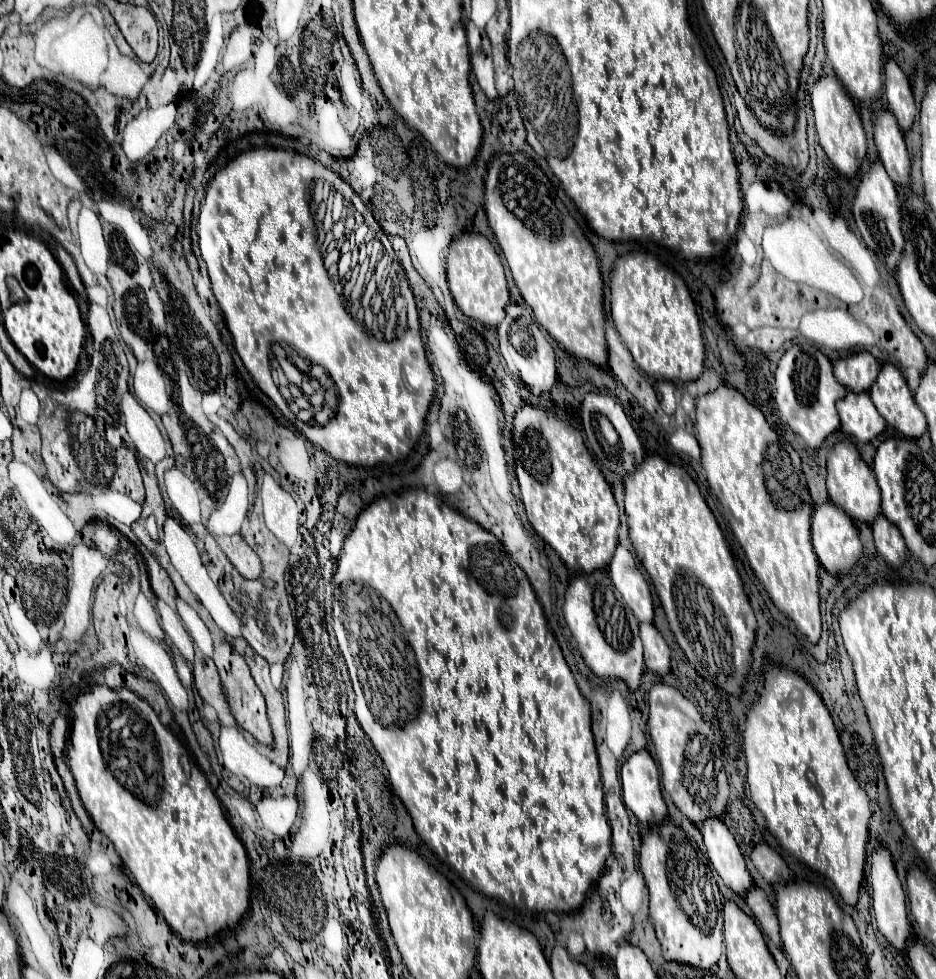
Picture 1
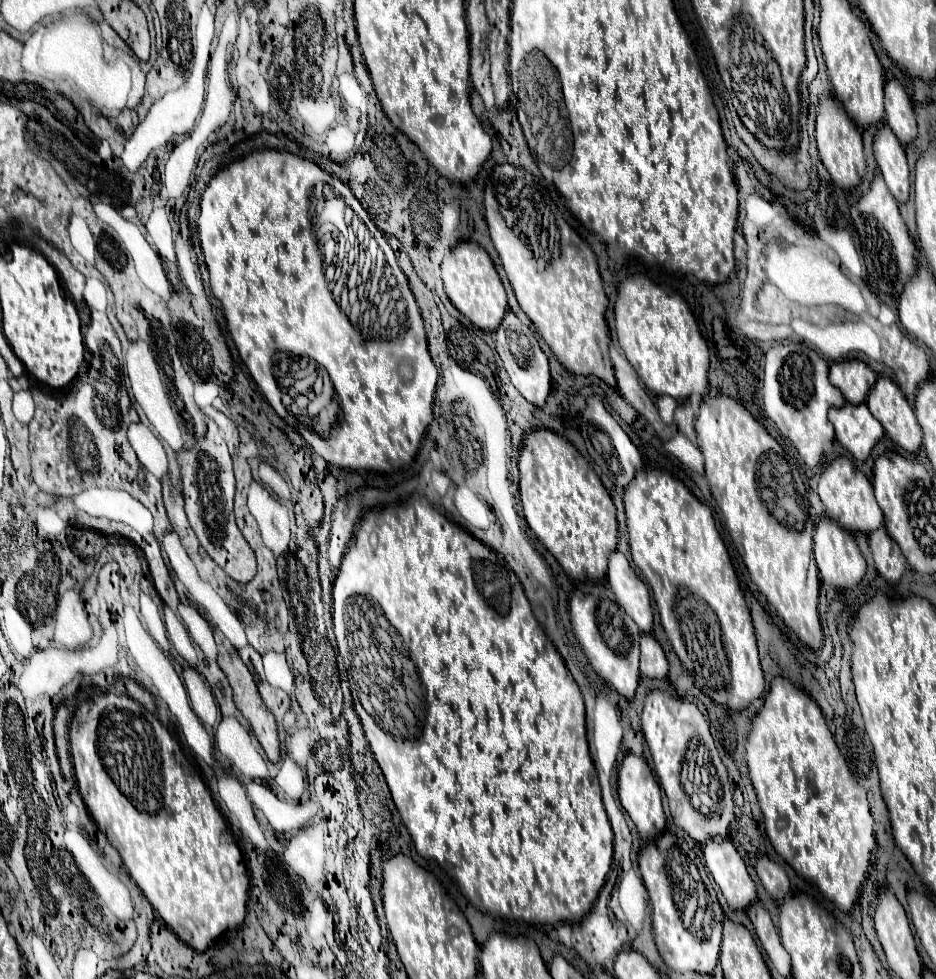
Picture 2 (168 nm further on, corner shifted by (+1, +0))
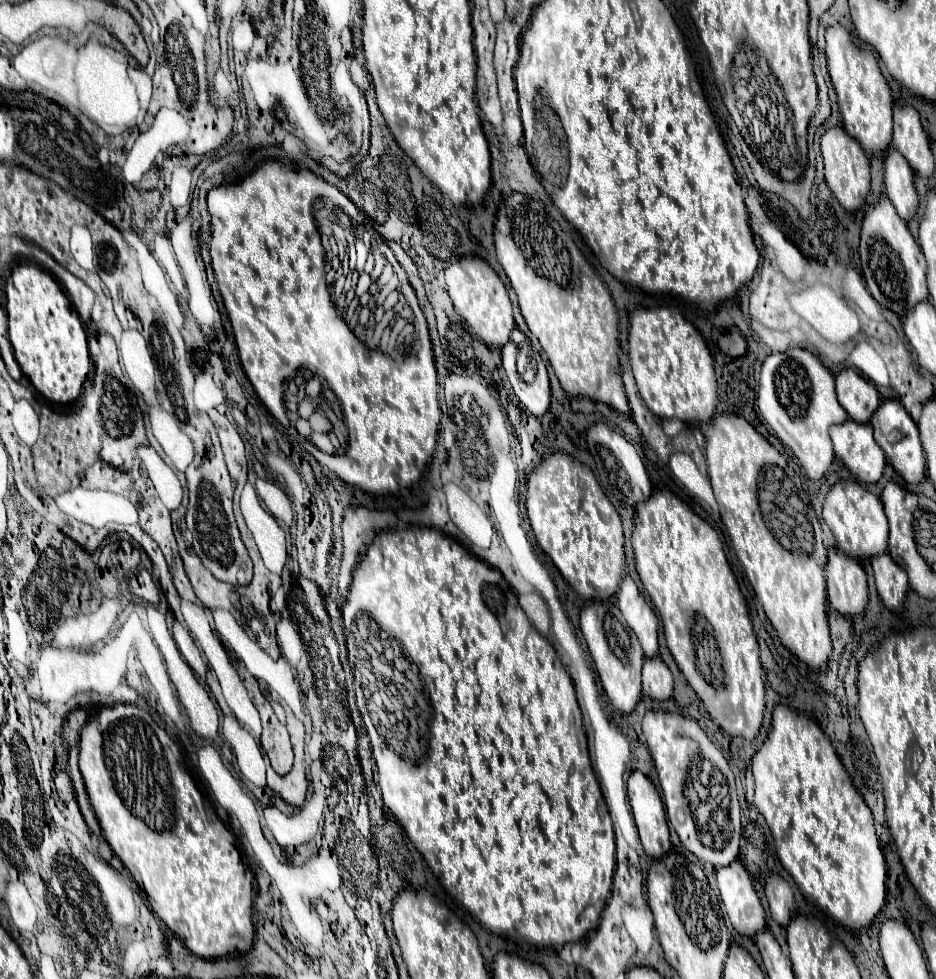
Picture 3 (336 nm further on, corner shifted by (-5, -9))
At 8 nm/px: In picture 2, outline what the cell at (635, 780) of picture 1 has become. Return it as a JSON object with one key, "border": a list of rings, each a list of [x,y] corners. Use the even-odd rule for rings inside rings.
{"border":[[[627,754],[623,758],[623,764],[619,768],[617,792],[619,792],[621,806],[631,816],[631,820],[637,826],[641,838],[653,840],[653,838],[657,838],[665,830],[665,814],[663,814],[663,806],[661,806],[661,788],[659,788],[657,780],[655,780],[655,776],[653,776],[653,772],[647,766],[647,762],[645,762],[643,756]]]}

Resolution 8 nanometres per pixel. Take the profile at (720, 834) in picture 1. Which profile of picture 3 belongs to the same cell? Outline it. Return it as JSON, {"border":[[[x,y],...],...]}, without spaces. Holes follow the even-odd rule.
{"border":[[[735,859],[731,865],[715,869],[715,879],[735,931],[749,937],[761,931],[765,927],[765,911],[743,863]]]}

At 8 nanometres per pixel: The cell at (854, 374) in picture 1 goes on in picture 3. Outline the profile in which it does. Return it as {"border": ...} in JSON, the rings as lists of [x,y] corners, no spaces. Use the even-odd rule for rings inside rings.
{"border":[[[843,369],[835,377],[835,383],[837,383],[837,399],[841,407],[847,411],[849,419],[869,423],[873,411],[881,403],[877,387],[871,381],[863,379],[853,369]]]}

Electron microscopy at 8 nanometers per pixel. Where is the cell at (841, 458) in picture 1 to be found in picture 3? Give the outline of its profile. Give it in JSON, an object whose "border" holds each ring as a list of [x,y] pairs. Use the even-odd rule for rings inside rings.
{"border":[[[853,481],[835,483],[825,497],[823,519],[837,539],[837,549],[847,553],[849,557],[863,559],[863,557],[873,557],[887,551],[889,523],[883,513],[883,503],[879,501],[879,497],[871,495],[859,483],[853,483]]]}

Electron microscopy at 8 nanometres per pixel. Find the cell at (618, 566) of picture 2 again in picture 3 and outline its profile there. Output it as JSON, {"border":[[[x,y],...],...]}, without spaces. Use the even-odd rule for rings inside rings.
{"border":[[[623,573],[621,589],[617,593],[617,605],[627,621],[627,625],[635,631],[635,635],[641,641],[641,647],[647,657],[657,655],[657,629],[659,619],[655,611],[649,607],[645,597],[641,595],[635,581],[629,577],[629,573]]]}

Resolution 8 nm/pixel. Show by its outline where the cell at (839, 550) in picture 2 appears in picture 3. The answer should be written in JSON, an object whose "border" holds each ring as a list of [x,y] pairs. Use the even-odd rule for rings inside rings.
{"border":[[[839,549],[827,551],[827,597],[841,615],[859,615],[867,607],[867,575],[859,561]]]}

